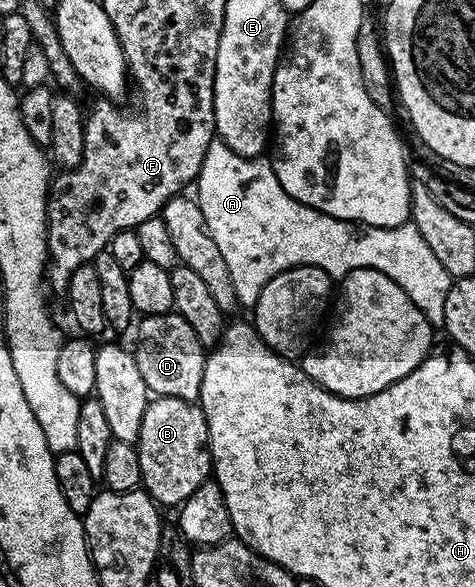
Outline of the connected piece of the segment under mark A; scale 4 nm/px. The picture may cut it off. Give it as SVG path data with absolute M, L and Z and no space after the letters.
M217 138L208 146L208 154L196 181L197 188L196 199L204 214L206 228L228 265L238 304L246 307L246 310L253 309L260 298L260 290L264 290L272 277L289 268L299 268L305 264L316 266L331 278L345 278L352 270L375 268L380 270L380 274L388 274L388 278L392 278L392 282L396 282L396 286L400 286L404 294L412 298L431 326L444 325L444 302L448 298L452 277L448 270L444 270L444 266L440 266L440 258L428 250L428 242L420 238L420 230L416 230L412 222L395 228L371 228L365 224L355 224L352 220L332 218L320 210L304 206L289 196L284 186L280 186L269 159L236 154Z

